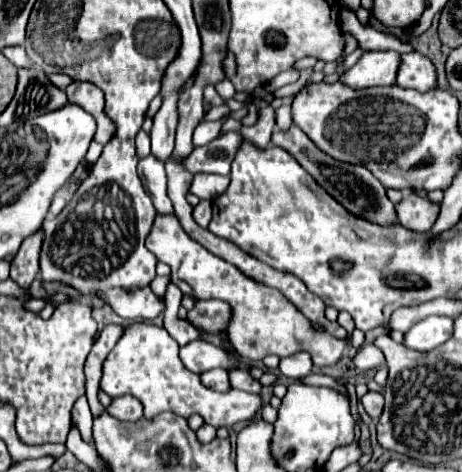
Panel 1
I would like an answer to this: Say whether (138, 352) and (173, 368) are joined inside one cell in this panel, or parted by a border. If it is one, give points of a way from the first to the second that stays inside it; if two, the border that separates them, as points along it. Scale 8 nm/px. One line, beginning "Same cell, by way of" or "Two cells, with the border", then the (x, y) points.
Same cell, by way of (157, 363)

